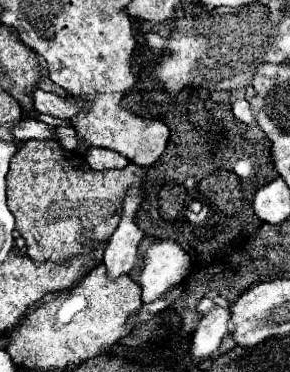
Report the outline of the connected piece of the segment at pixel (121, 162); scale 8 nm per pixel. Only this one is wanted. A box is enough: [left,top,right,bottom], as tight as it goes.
[87,147,129,169]

